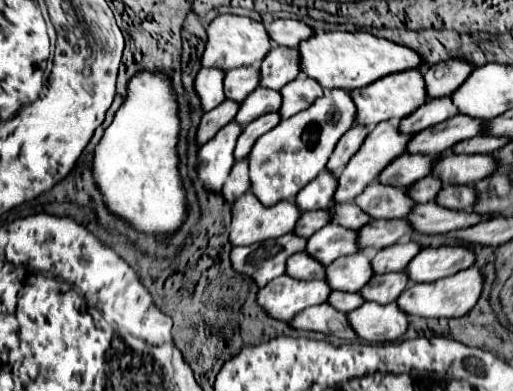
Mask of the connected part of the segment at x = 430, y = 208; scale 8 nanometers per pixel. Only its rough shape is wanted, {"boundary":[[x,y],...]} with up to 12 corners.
{"boundary":[[435,201],[415,205],[407,221],[415,231],[437,235],[491,219],[449,211]]}

